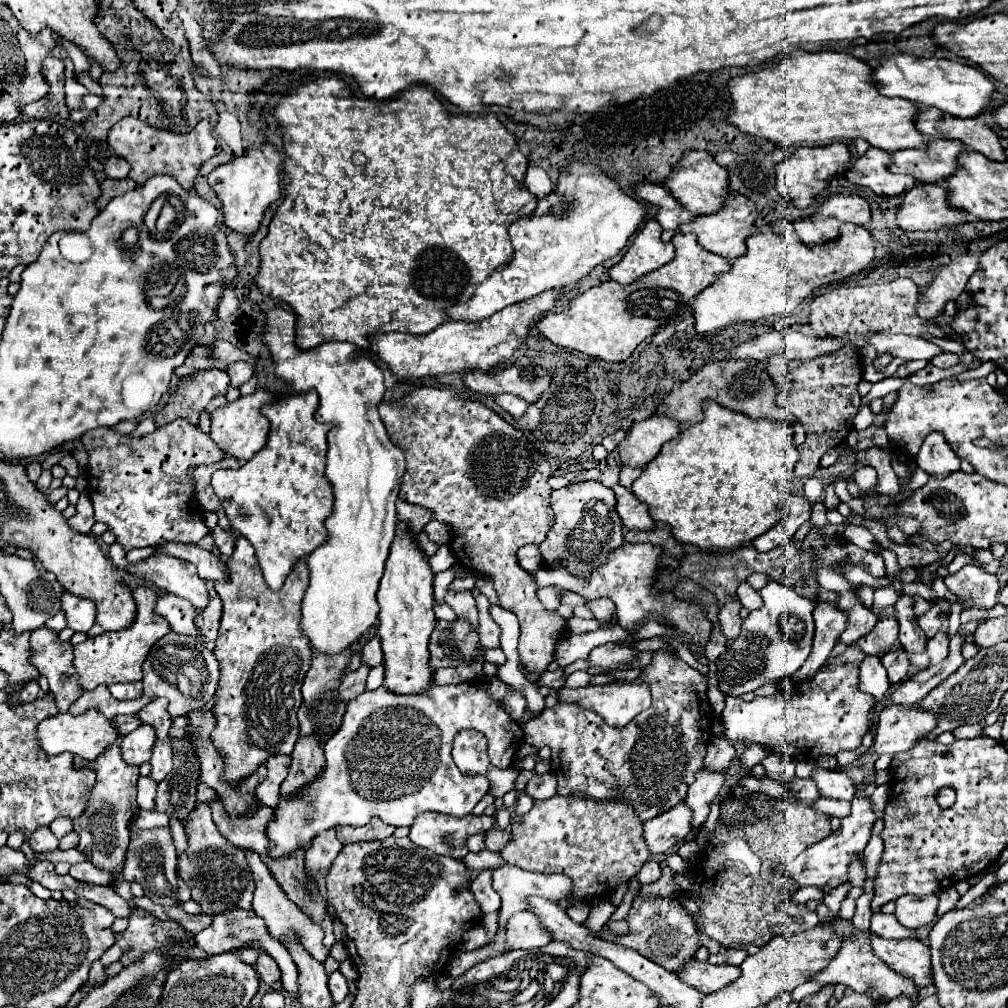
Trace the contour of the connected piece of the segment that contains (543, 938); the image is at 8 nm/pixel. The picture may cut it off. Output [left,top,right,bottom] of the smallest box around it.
[505,912,551,950]

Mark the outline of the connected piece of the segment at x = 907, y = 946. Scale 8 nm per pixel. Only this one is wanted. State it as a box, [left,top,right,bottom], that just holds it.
[869,932,931,988]

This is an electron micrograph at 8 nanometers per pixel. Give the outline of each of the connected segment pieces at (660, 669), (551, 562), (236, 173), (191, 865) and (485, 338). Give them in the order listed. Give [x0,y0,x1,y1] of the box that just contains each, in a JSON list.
[[524,652,711,822],[539,482,623,578],[209,142,283,236],[177,804,255,914],[371,288,561,380]]

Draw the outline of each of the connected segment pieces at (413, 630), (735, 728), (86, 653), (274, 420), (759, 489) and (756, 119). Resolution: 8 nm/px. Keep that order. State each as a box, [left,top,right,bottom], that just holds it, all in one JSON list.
[[377,524,437,694],[721,644,875,760],[75,586,171,690],[211,394,333,590],[631,400,799,554],[729,50,927,154]]

